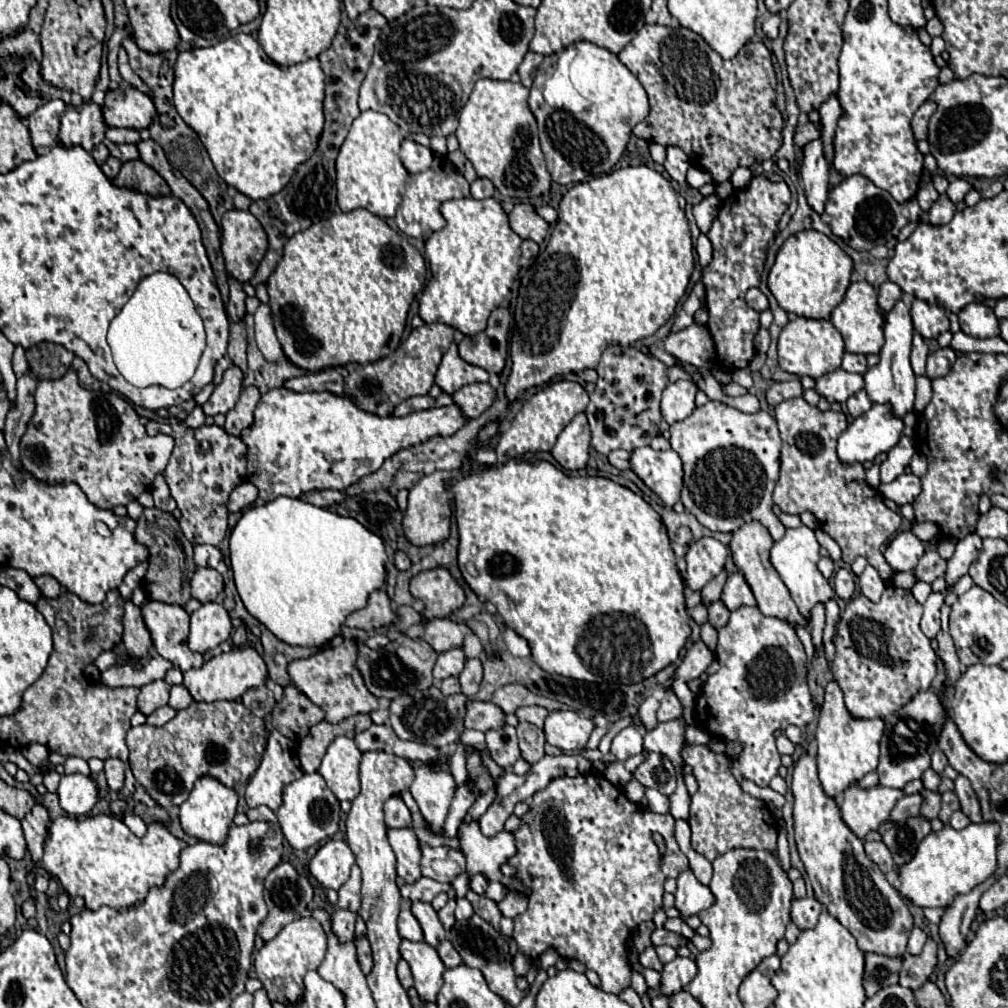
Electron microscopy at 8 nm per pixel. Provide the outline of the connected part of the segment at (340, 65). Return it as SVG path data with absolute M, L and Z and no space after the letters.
M356 27L356 29L352 29L352 31L342 29L342 31L336 33L336 37L334 37L330 49L326 49L322 55L318 55L320 67L322 67L322 71L324 71L324 75L326 75L326 99L324 99L326 125L324 125L324 131L322 131L322 135L320 135L320 143L318 143L316 153L314 153L306 163L302 163L302 165L294 171L292 181L284 187L286 193L282 191L282 193L276 195L276 197L258 199L258 201L252 201L252 205L250 205L250 213L262 223L262 227L264 227L264 231L266 231L266 235L268 235L268 251L266 251L266 257L262 259L262 263L260 263L258 271L256 271L256 275L250 279L250 283L252 283L254 287L260 285L260 283L266 283L268 277L274 273L274 267L278 265L278 261L280 261L280 257L282 257L284 245L286 245L286 241L288 241L294 233L298 233L298 231L302 231L302 229L306 229L306 227L310 227L310 225L322 221L322 219L328 219L330 215L336 213L336 205L338 205L338 203L336 203L336 169L334 169L334 161L336 161L336 157L338 157L338 151L340 151L340 147L342 147L346 135L348 135L348 129L350 129L352 121L360 115L360 109L358 109L358 89L360 89L360 85L362 85L362 81L364 81L364 77L366 77L366 71L368 71L368 67L370 67L370 59L372 59L372 53L374 53L374 43L376 43L378 37L380 37L380 29L372 29L372 27Z

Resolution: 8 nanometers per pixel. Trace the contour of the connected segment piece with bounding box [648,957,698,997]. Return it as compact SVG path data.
M676 957L672 959L670 963L664 965L662 969L662 985L658 991L650 989L650 997L656 997L656 995L672 995L672 993L678 993L684 989L684 985L688 985L694 975L696 975L696 963L694 959L686 959L686 957Z

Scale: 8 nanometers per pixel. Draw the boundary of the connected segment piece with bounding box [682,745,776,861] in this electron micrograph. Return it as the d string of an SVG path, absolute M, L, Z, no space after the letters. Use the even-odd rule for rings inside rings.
M708 745L684 747L682 757L686 765L692 765L692 773L698 781L698 791L692 795L690 803L690 829L692 829L692 847L702 853L708 861L714 861L718 855L736 849L768 849L776 851L776 823L766 803L744 793L730 771L730 757L726 753L714 753Z

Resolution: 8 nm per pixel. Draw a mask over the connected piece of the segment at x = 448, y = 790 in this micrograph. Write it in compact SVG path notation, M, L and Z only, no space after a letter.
M414 759L414 773L416 779L410 787L414 801L420 807L420 813L426 817L428 825L438 831L446 819L450 801L456 791L456 781L450 771L434 769L424 765L424 761Z

